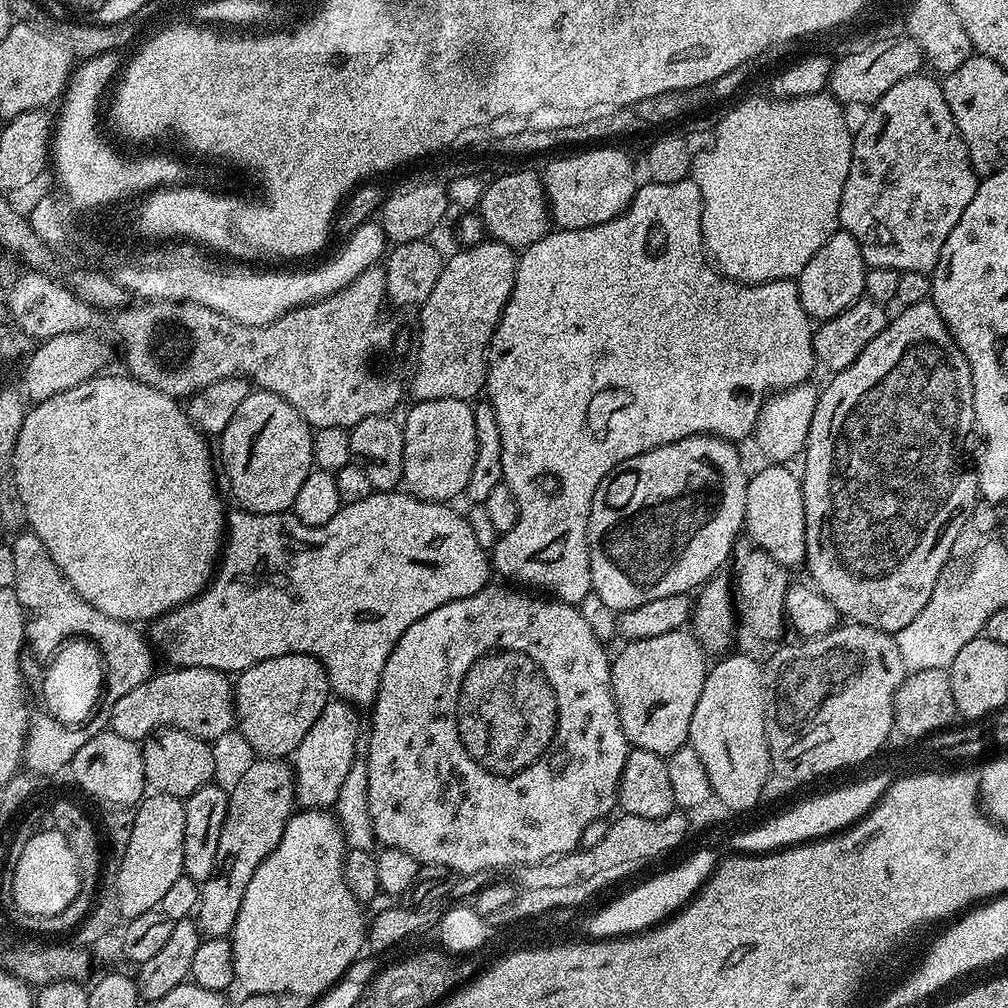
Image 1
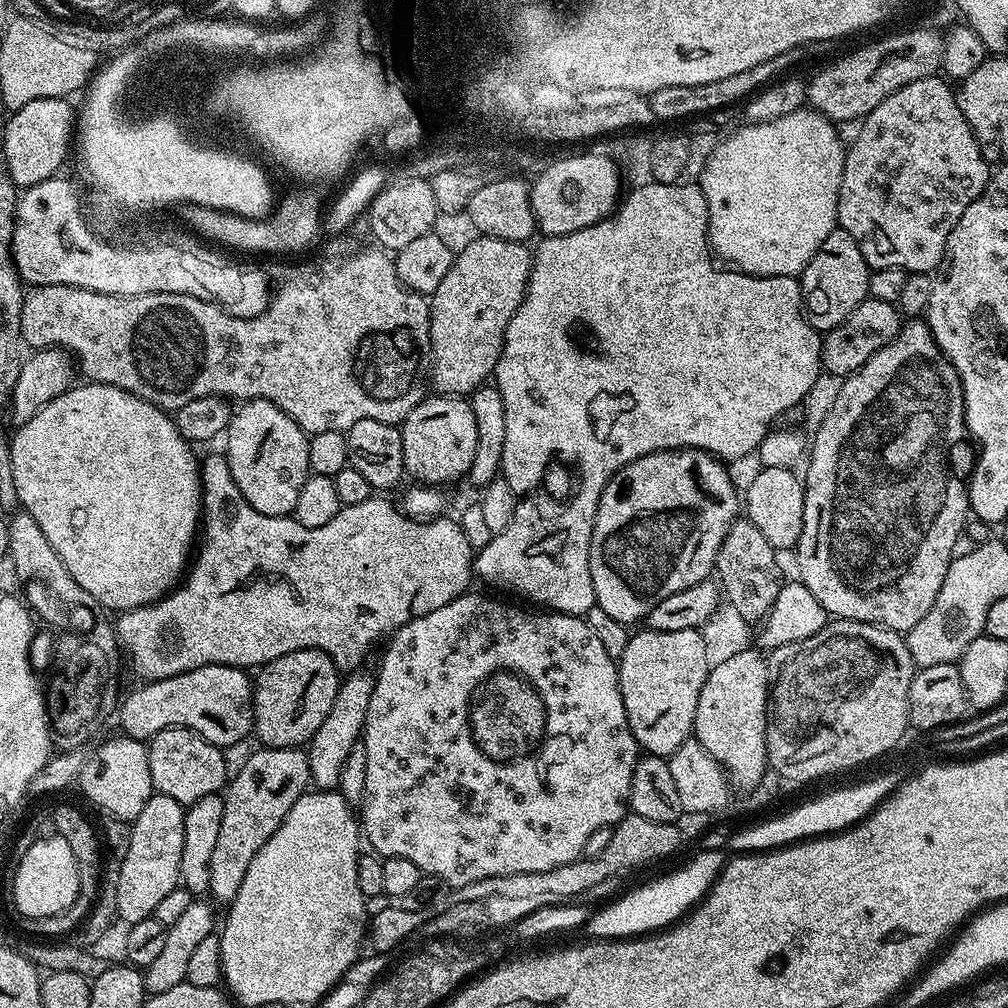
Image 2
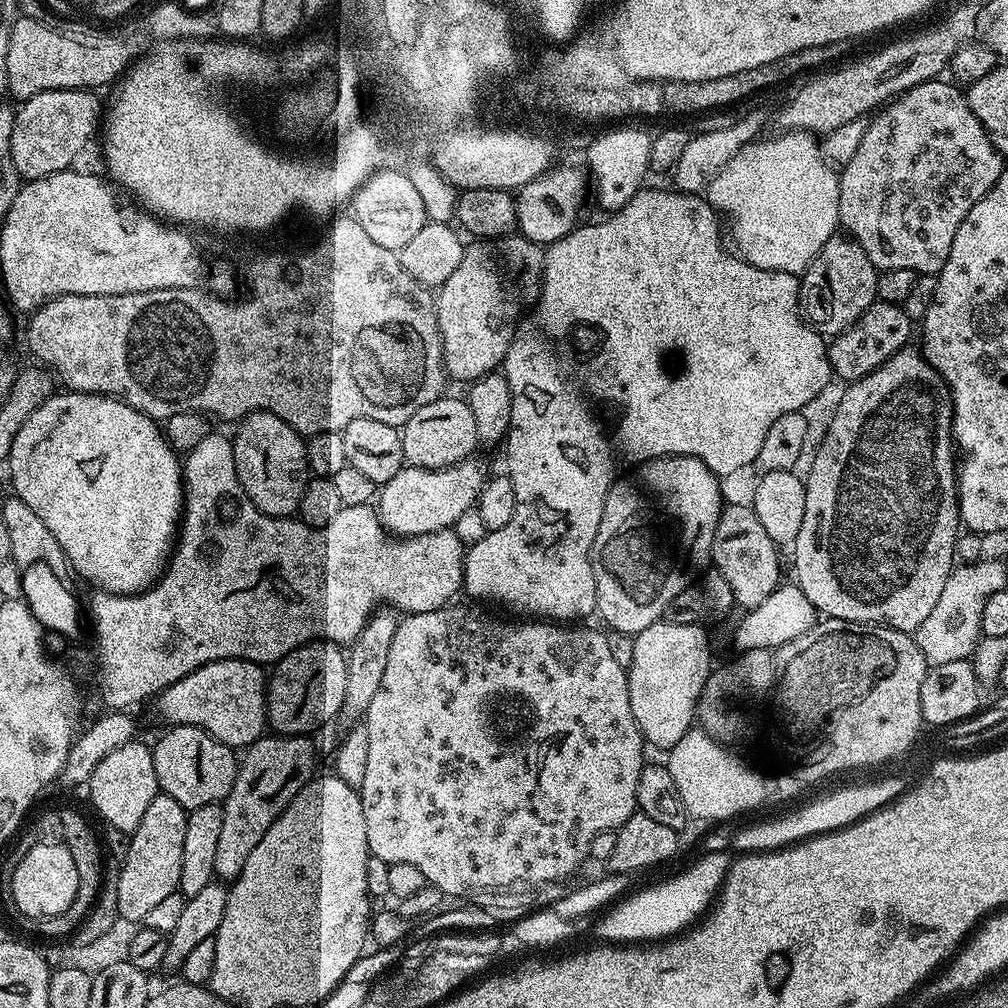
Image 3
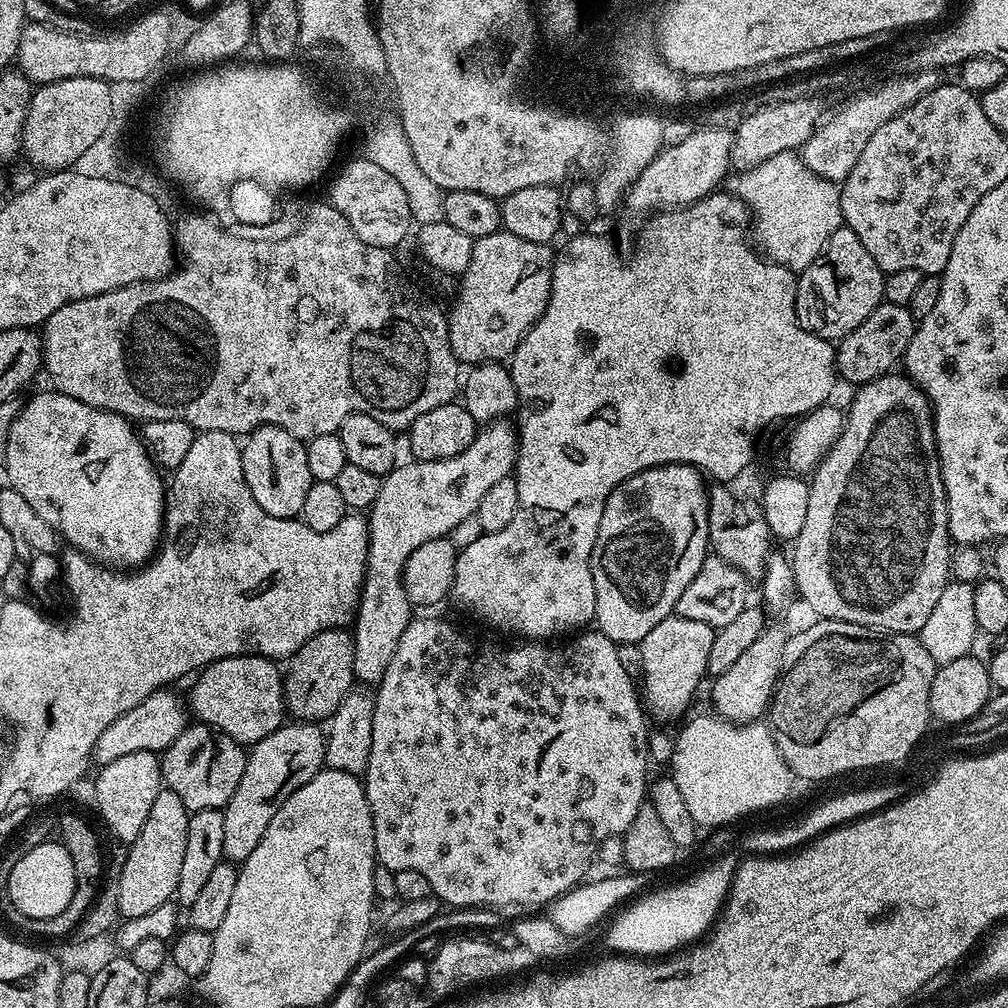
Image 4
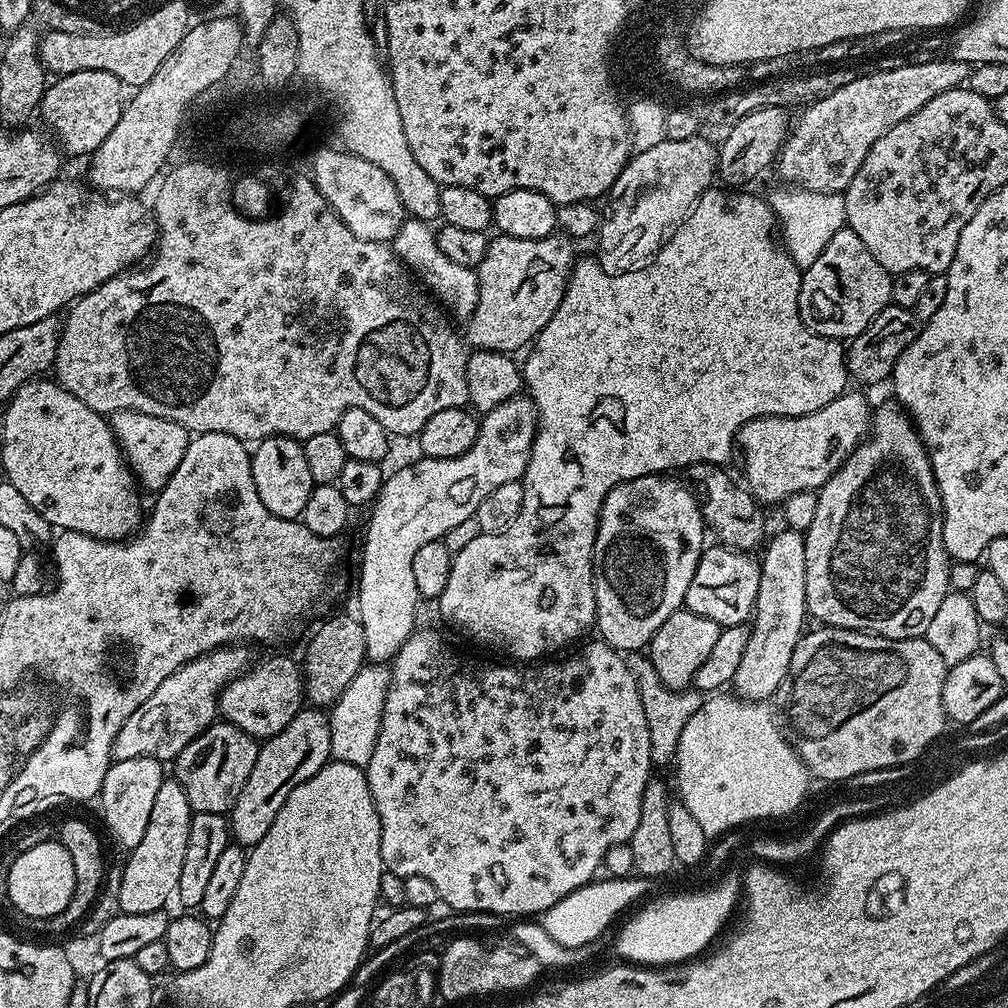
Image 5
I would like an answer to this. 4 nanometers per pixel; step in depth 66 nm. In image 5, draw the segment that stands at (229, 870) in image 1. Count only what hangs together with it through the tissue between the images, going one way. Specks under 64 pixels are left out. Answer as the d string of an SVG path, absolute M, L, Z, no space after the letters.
M315 706L301 708L286 730L260 744L254 770L250 770L250 778L246 778L246 786L242 786L242 794L238 794L230 813L231 839L241 846L262 842L274 818L278 818L282 802L290 798L290 790L318 774L320 767L329 763L331 754L328 712Z

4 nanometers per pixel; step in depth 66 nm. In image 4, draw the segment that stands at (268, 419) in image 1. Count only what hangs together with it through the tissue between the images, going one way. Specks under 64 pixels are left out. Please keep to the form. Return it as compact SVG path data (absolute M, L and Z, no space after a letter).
M263 424L261 428L247 433L240 453L242 454L242 474L246 474L246 486L254 494L254 502L274 518L287 520L299 517L302 502L306 502L306 490L314 483L310 466L306 463L305 441L294 438L286 430L273 424Z

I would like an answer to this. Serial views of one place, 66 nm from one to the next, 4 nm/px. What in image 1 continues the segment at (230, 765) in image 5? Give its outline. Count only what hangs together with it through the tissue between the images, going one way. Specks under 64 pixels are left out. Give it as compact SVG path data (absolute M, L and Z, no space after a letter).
M159 728L142 742L140 750L144 767L144 783L152 792L161 792L187 800L194 790L213 783L214 754L209 741L200 740L177 728Z

